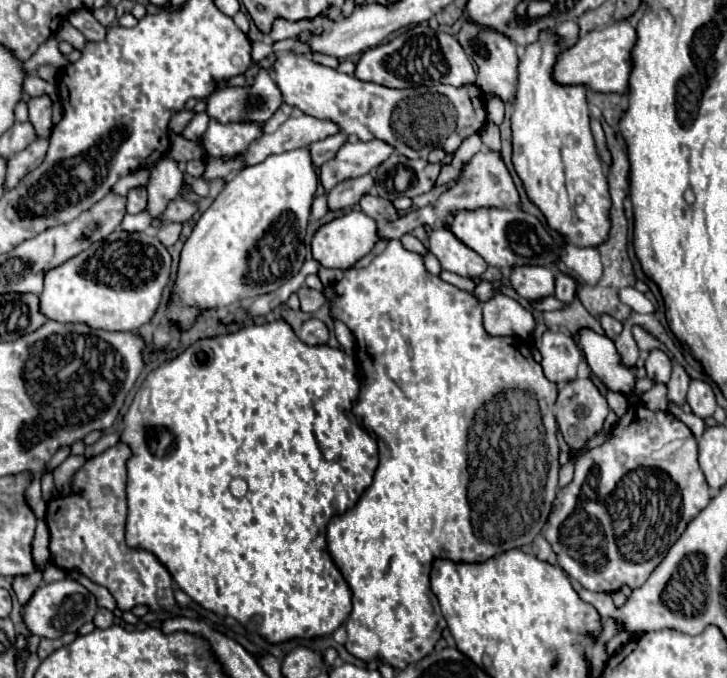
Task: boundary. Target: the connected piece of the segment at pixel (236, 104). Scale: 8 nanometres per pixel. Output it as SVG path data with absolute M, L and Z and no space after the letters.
M261 69L253 87L223 87L209 95L205 113L221 123L269 121L281 101L281 93L269 77L269 71Z

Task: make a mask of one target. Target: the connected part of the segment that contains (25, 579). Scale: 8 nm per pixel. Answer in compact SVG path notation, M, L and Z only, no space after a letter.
M39 571L29 573L29 575L19 575L19 577L15 577L13 589L15 589L15 595L17 595L19 605L25 605L25 603L31 599L33 591L35 591L41 583L43 583L43 577L41 577Z

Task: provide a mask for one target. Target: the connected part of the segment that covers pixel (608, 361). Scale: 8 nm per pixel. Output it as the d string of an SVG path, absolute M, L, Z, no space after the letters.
M583 329L579 333L579 347L587 355L587 363L593 369L593 373L611 391L629 395L635 387L635 381L645 375L645 369L631 369L621 365L619 353L609 337Z

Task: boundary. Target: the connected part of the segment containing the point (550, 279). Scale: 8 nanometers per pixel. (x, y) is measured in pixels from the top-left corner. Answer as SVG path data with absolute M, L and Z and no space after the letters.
M523 265L515 267L509 273L511 287L513 291L523 297L525 301L539 301L543 297L553 295L555 287L555 275L547 267L533 267L533 265Z

